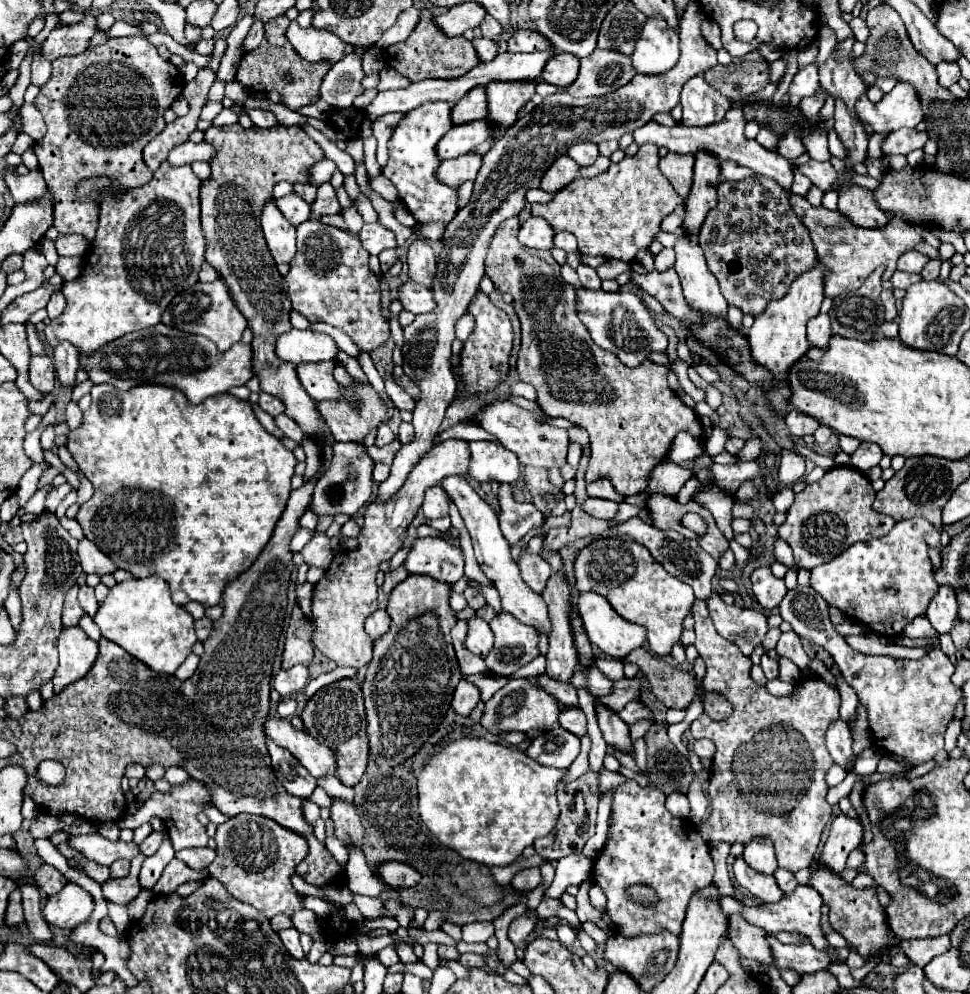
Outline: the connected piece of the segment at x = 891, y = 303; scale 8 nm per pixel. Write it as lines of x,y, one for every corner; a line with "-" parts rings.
882,290
881,303
884,308
885,320
895,320
897,310
895,310
895,297
893,295
893,290

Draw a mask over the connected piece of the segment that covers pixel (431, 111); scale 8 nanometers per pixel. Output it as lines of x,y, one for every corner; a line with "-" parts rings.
429,102
421,108
415,108
405,114
399,126
389,140
389,162
383,168
383,174
393,182
399,192
401,204
413,214
417,224
443,222
449,226
451,218
457,214
457,188
437,182
437,166
441,158
437,156
437,142
453,128
451,108
447,102

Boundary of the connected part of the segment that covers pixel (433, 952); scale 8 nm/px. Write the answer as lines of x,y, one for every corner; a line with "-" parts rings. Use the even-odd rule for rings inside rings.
427,944
427,946
425,946
425,952
423,952
423,964
429,966
429,968
435,972
435,968
438,967
438,959
437,946
435,946
435,944

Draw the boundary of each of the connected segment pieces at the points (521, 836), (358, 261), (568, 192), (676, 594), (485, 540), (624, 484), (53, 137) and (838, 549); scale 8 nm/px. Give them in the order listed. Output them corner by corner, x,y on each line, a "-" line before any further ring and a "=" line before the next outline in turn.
461,738
447,744
421,770
417,778
419,814
435,838
443,846
459,852
463,858
477,860
487,866
507,866
513,864
535,838
549,834
557,824
559,806
555,786
567,772
568,769
539,766
539,762
529,758
525,752
487,742
485,738
=
307,220
297,226
297,254
291,262
287,274
287,294
297,312
301,312
309,322
325,322
335,328
341,328
363,352
371,352
387,342
390,336
389,324
381,318
379,312
379,282
377,276
369,270
369,252
361,246
361,240
341,228
327,226
319,220
=
643,144
635,156
625,156
595,178
575,178
551,202
533,204
531,214
545,218
555,232
569,230
579,240
579,252
633,262
639,250
649,250
661,220
685,200
659,170
659,148
=
599,538
579,552
575,560
575,578
581,592
595,590
603,594
619,616
645,626
647,642
655,656
663,658
671,654
673,644
681,640
683,618
695,602
693,588
685,586
679,578
673,578
659,562
653,562
653,556
645,546
617,538
=
453,476
453,478
445,478
445,482
441,482
443,490
453,498
469,534
473,540
473,548
475,548
475,558
481,566
481,570
485,572
487,578
491,578
495,582
495,588
499,590
501,596
501,606
505,612
513,614
519,622
523,624
531,624
537,630
543,630
549,634
549,614
547,614
547,604
539,594
533,594
533,590
529,590
529,586
525,586
525,580
519,574
519,566
517,562
511,558
511,546
509,542
503,538
501,528
499,528
499,518
495,514
495,510
471,488
471,484
467,482
467,478
463,476
=
509,218
499,224
489,248
487,274
495,288
513,296
513,308
521,322
521,350
517,354
519,378
529,382
537,390
537,402
547,416
561,416
573,424
583,426
591,438
591,458
585,470
585,482
591,484
599,478
607,478
621,496
647,492
651,472
659,466
679,432
689,432
695,440
703,440
703,426
695,410
683,404
683,400
667,386
667,366
655,362
643,362
637,368
625,366
615,354
601,350
585,330
585,324
577,318
577,288
567,284
559,276
559,264
547,250
525,248
517,240
519,218
=
143,36
127,38
109,38
105,46
93,48
93,52
57,58
53,62
53,74
45,86
41,86
35,106
41,112
47,132
33,146
35,156
39,158
39,170
47,182
47,188
53,196
53,224
59,234
83,234
89,242
95,238
97,218
99,218
99,192
91,194
85,200
75,196
75,184
81,178
107,176
115,188
135,188
151,180
153,172
145,166
141,152
143,146
165,128
163,112
183,90
181,72
167,60
157,54
157,48
149,44
=
835,466
829,472
825,472
821,480
807,484
803,492
795,494
795,502
787,510
787,520
779,526
779,536
793,548
797,566
811,570
823,562
833,560
835,556
845,552
855,542
883,538
885,534
891,532
891,528
895,526
895,520
873,512
871,508
873,500
875,500
875,490
871,488
871,482
859,470
853,470
853,466

